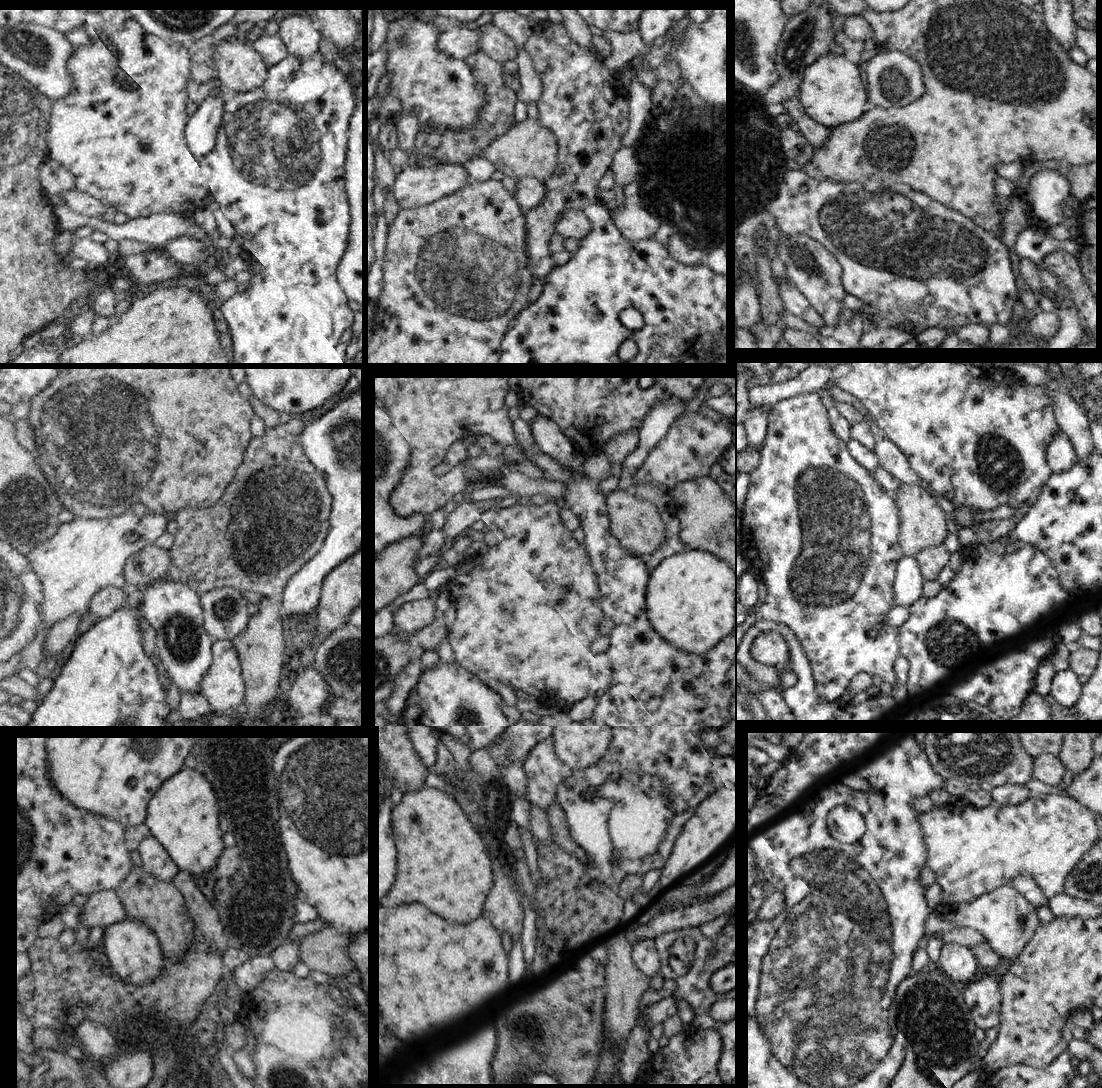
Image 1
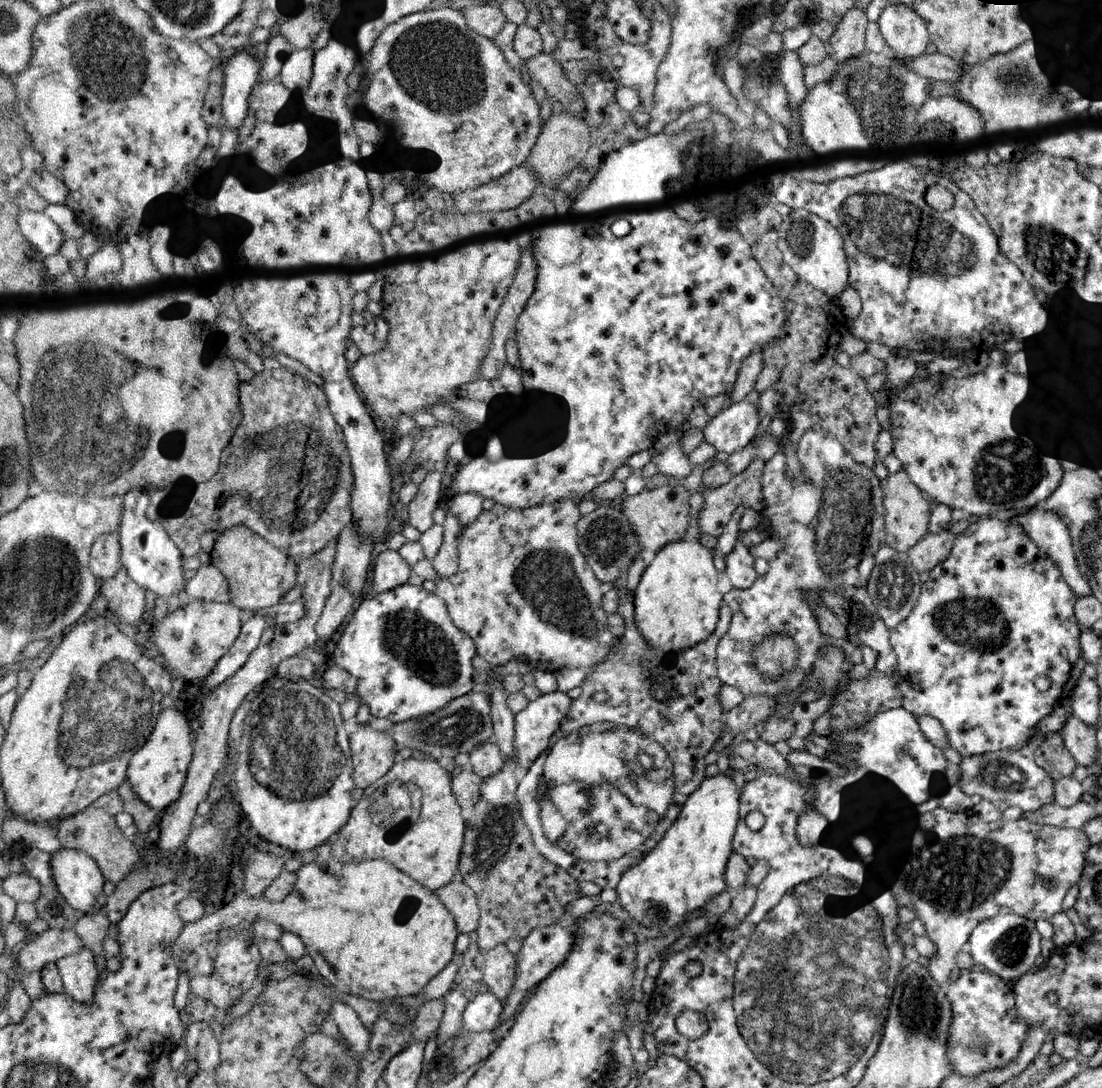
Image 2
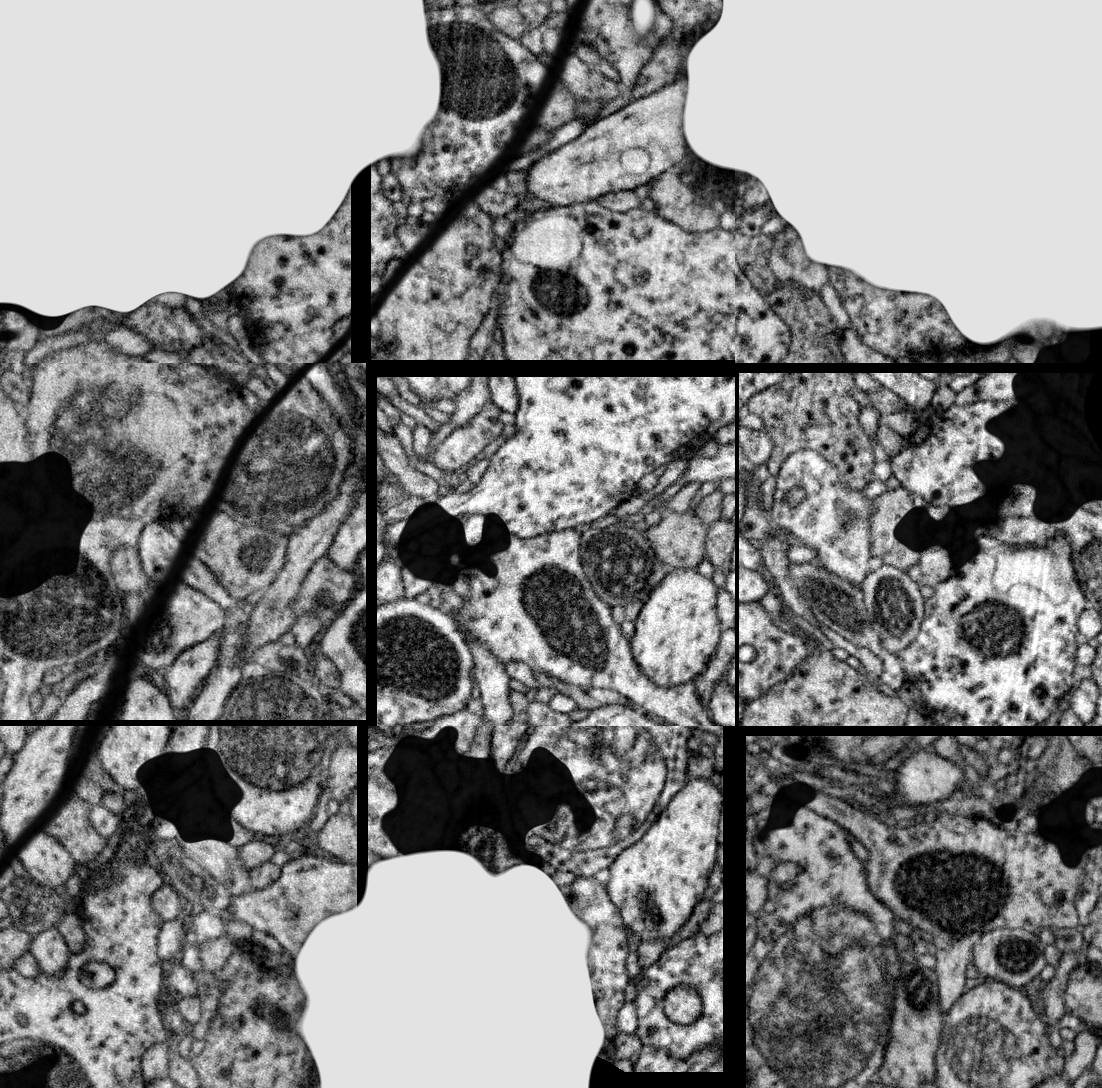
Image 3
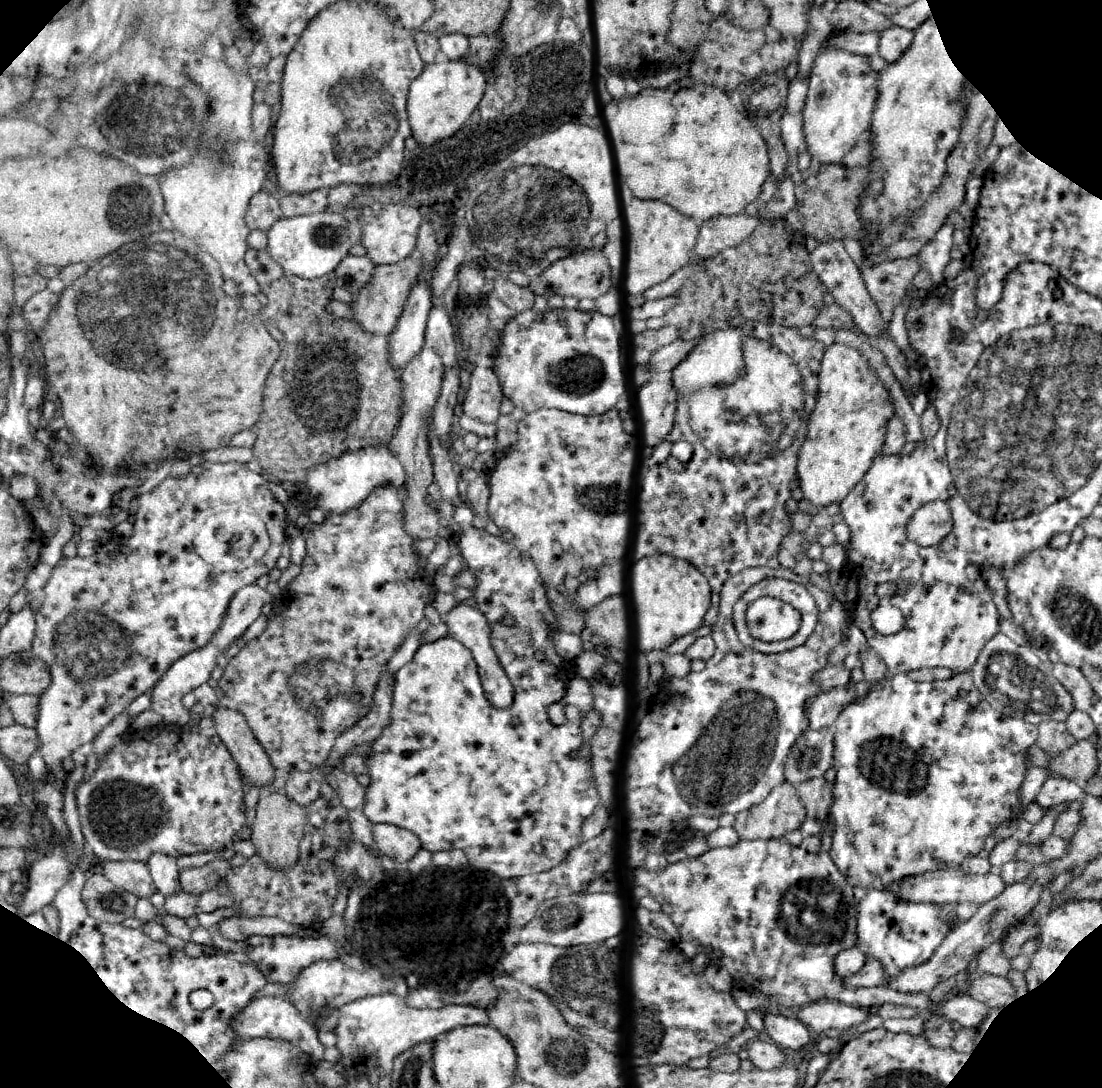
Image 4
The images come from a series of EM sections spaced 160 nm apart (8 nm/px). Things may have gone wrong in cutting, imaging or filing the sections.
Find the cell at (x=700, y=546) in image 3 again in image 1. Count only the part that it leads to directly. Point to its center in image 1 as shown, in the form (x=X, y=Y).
(x=640, y=527)

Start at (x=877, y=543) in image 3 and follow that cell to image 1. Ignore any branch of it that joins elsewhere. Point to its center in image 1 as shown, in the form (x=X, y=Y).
(x=924, y=525)

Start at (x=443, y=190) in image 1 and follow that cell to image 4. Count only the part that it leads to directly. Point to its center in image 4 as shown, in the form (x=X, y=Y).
(x=252, y=758)

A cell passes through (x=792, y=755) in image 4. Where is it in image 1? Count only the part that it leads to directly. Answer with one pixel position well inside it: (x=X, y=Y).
(x=910, y=582)

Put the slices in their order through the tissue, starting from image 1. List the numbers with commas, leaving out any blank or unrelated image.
1, 4, 2, 3

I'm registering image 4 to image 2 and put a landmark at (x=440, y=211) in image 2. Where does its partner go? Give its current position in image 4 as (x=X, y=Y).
(x=231, y=716)

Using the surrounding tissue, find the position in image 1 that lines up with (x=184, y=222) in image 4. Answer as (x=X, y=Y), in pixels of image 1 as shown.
(x=66, y=537)

